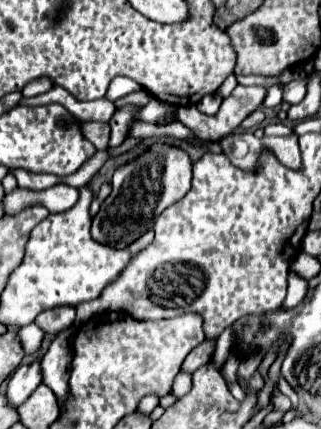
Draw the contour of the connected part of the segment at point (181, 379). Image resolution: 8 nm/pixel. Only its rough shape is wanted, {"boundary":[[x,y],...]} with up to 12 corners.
{"boundary":[[180,372],[174,380],[172,394],[182,398],[192,386],[190,374]]}

